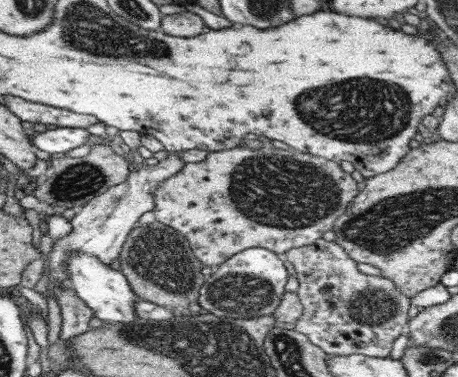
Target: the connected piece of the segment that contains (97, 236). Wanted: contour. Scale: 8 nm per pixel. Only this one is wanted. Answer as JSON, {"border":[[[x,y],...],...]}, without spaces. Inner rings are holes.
{"border":[[[168,152],[164,159],[155,165],[143,163],[138,171],[128,172],[125,181],[108,187],[103,193],[86,201],[69,219],[71,229],[59,239],[53,241],[49,252],[49,275],[48,288],[70,288],[69,276],[66,271],[66,255],[71,252],[85,252],[96,257],[101,264],[109,265],[113,259],[118,259],[123,242],[128,233],[134,228],[136,221],[143,213],[154,208],[153,194],[162,181],[177,173],[183,166],[184,161],[175,153]]]}

